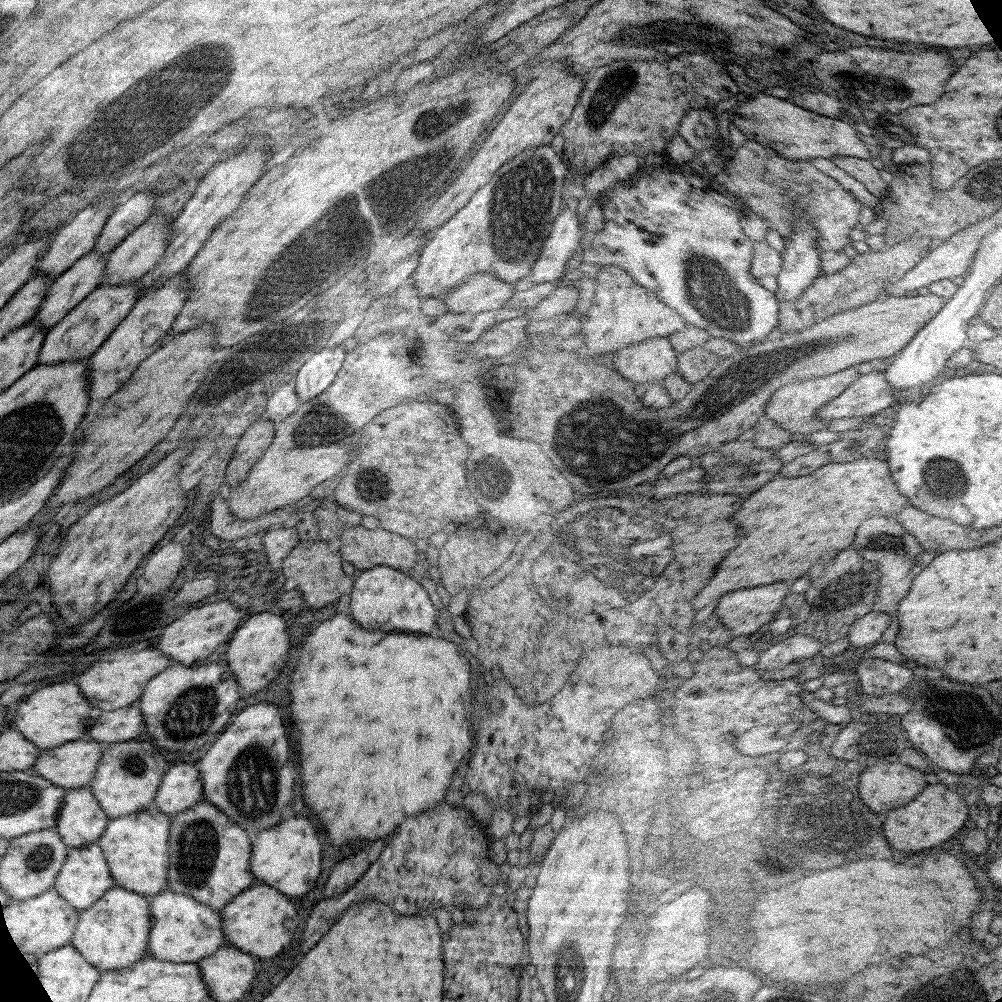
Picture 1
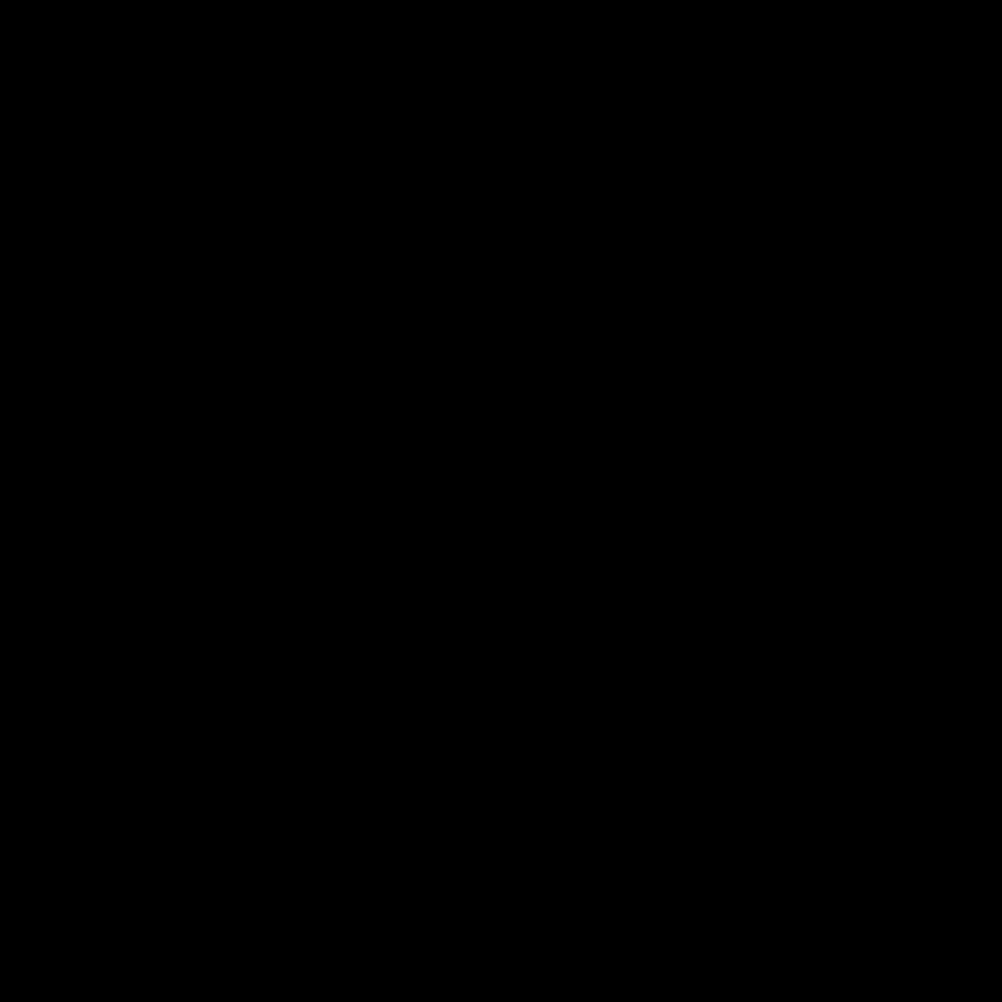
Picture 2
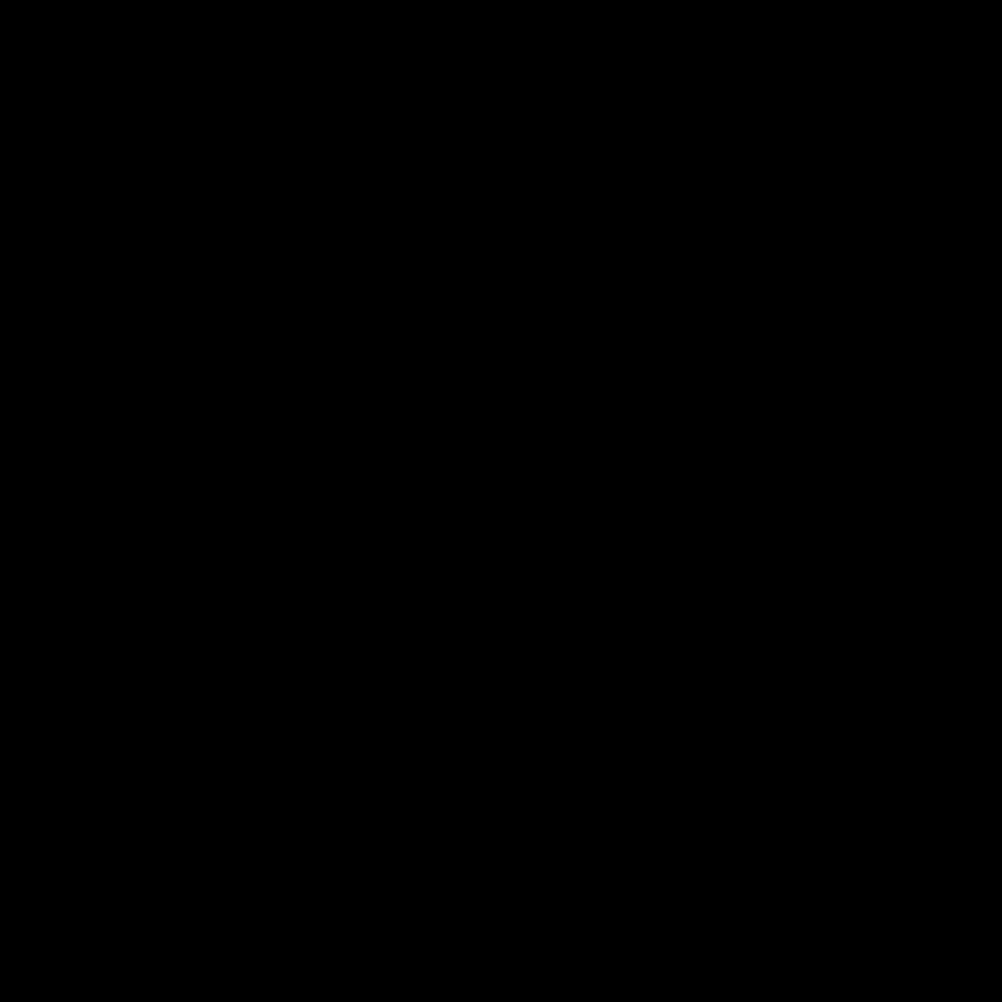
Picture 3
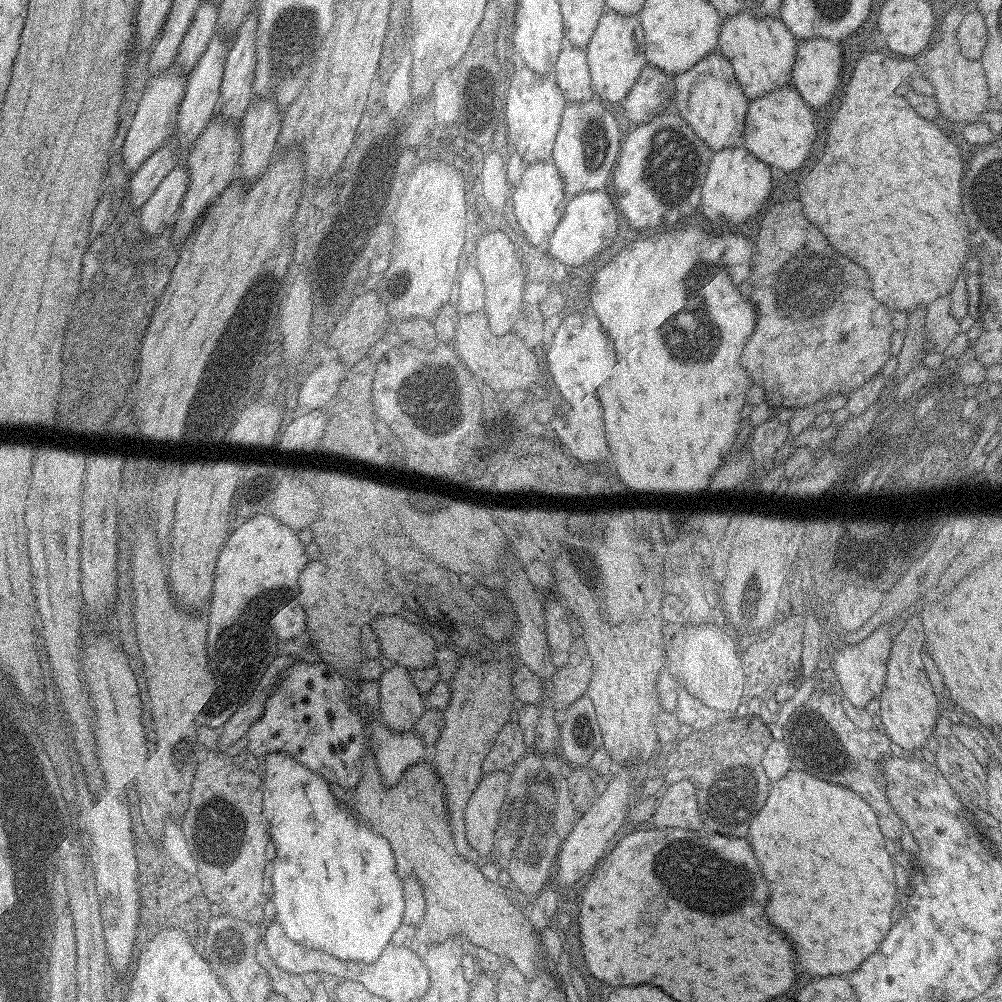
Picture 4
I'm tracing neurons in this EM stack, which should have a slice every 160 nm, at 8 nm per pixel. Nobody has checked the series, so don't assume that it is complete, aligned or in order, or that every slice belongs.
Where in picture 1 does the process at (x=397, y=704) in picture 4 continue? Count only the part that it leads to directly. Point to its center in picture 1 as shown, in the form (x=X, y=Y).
(x=624, y=310)

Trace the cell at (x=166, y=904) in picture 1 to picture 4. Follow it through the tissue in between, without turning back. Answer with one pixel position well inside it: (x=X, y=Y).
(x=761, y=49)

